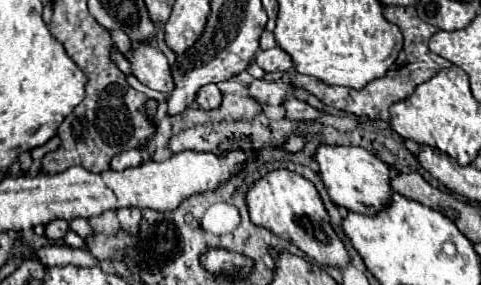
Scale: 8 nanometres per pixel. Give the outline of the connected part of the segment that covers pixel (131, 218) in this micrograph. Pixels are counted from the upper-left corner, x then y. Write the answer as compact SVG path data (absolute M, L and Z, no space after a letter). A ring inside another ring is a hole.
M121 208L121 210L117 210L117 218L125 232L139 232L139 222L141 222L139 208Z

